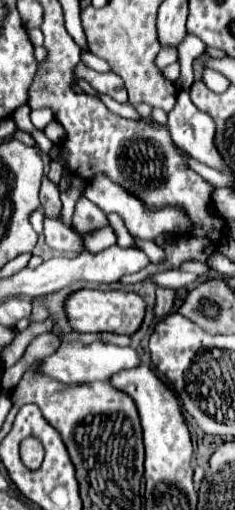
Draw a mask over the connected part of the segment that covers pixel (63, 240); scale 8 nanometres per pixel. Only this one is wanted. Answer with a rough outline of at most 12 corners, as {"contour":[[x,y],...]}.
{"contour":[[44,219],[44,237],[52,249],[80,253],[78,233],[60,219]]}

